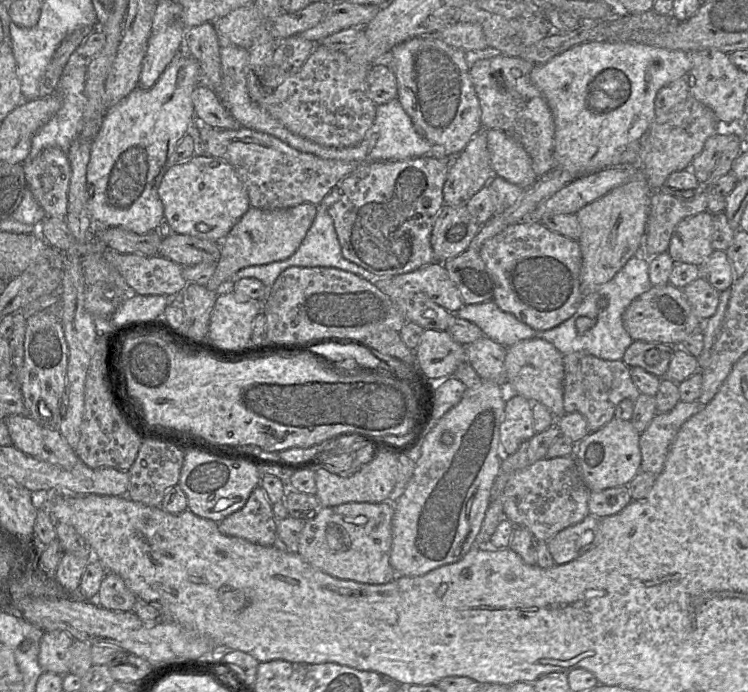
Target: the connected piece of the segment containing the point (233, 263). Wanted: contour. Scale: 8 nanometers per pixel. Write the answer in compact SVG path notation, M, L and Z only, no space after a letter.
M303 203L290 208L264 210L250 207L221 241L221 255L205 287L219 293L230 285L230 278L242 268L282 261L292 256L310 229L318 206Z

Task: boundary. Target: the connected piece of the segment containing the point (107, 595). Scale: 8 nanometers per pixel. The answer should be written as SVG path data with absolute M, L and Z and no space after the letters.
M107 572L95 601L108 610L127 612L133 610L137 599L118 574Z

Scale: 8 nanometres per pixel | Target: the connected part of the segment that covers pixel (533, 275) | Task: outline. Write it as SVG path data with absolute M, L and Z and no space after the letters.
M537 221L519 222L486 240L479 248L488 272L494 282L493 301L505 312L535 330L548 330L569 319L583 297L580 292L582 256L578 241L558 234Z

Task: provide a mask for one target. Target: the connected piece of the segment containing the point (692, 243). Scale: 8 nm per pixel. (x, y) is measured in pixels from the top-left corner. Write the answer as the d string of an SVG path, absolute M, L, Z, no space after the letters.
M704 211L684 218L675 227L667 253L674 263L702 265L713 253L713 214Z

